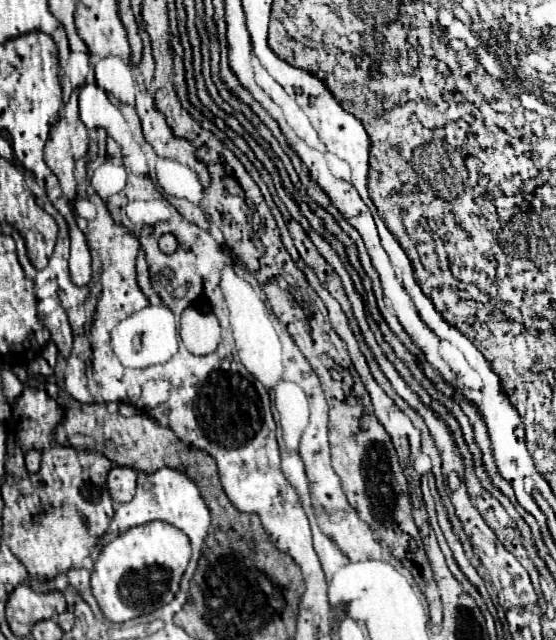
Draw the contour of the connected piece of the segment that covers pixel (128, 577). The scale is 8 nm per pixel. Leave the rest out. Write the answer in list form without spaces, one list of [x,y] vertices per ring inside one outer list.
[[[151,521],[115,537],[101,549],[91,571],[91,589],[103,615],[113,623],[123,623],[169,603],[179,591],[189,557],[191,545],[185,533],[163,521]]]

